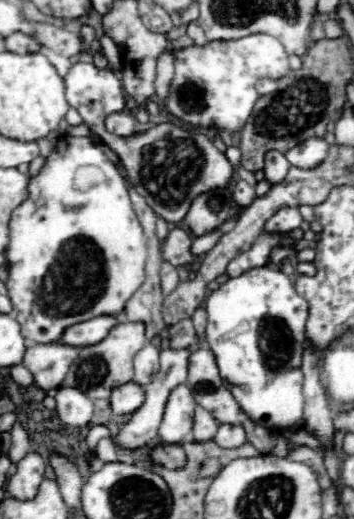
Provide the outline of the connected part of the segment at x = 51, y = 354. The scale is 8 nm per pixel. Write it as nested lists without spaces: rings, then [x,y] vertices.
[[[37,344],[27,348],[23,366],[33,374],[41,390],[59,388],[69,366],[79,356],[79,348],[67,344]]]

